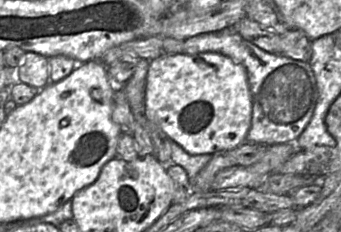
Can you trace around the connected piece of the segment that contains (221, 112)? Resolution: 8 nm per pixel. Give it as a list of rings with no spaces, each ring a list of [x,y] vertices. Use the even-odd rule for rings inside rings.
[[[215,52],[171,54],[151,60],[145,83],[145,111],[174,142],[191,155],[234,149],[246,141],[252,98],[245,67]]]

